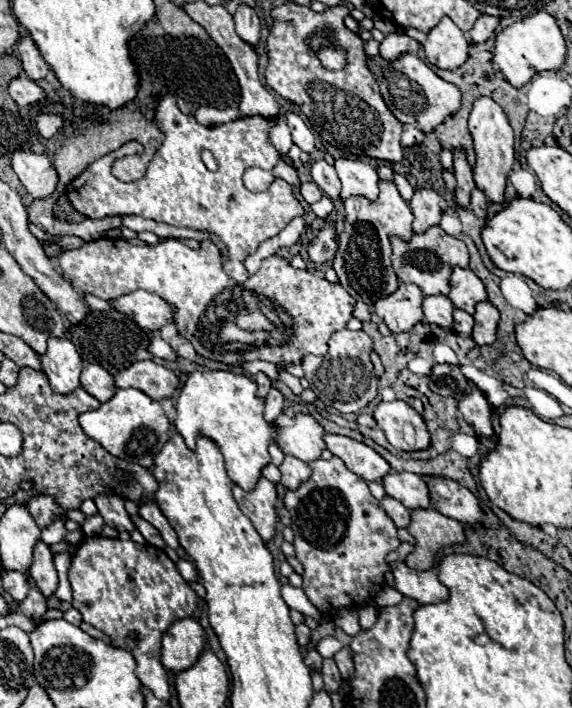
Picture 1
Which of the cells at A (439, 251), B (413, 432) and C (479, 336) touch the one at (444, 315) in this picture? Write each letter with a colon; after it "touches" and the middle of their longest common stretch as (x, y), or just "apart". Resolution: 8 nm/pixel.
A: touches (436, 294)
B: apart
C: apart

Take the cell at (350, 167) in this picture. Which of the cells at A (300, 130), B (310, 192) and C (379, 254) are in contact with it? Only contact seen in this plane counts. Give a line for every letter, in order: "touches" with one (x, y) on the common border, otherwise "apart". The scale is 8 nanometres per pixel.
A: apart
B: apart
C: touches (364, 196)

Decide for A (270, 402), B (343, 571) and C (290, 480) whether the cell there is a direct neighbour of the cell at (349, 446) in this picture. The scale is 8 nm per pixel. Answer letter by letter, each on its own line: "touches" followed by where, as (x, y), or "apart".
A: apart
B: touches (349, 468)
C: apart

